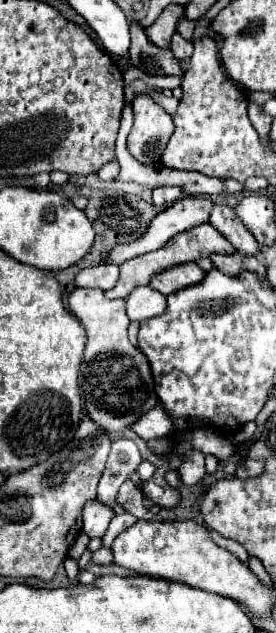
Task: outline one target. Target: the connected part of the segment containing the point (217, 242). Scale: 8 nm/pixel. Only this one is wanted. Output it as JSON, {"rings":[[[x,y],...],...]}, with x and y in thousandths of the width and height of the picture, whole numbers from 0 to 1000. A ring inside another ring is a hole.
{"rings":[[[739,354],[739,357],[710,357],[710,363],[681,363],[667,370],[638,370],[638,376],[609,379],[580,395],[565,398],[536,398],[522,404],[478,408],[464,414],[449,414],[435,420],[435,442],[428,449],[384,461],[384,471],[464,471],[464,464],[500,455],[500,452],[536,452],[543,442],[580,433],[601,430],[623,420],[652,420],[674,414],[717,414],[739,404],[768,404],[768,401],[841,401],[855,398],[855,392],[768,357],[768,354]]]}

